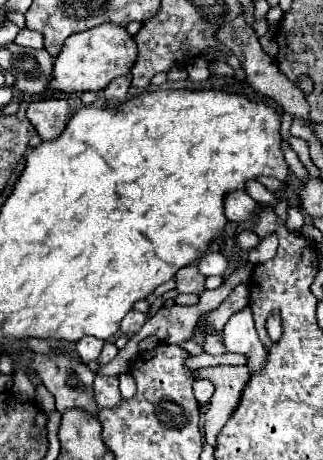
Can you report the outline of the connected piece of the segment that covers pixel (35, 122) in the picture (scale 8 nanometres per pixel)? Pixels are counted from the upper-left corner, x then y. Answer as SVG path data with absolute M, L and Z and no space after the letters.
M38 100L28 106L28 120L36 128L42 140L54 140L68 122L68 102L66 100Z

